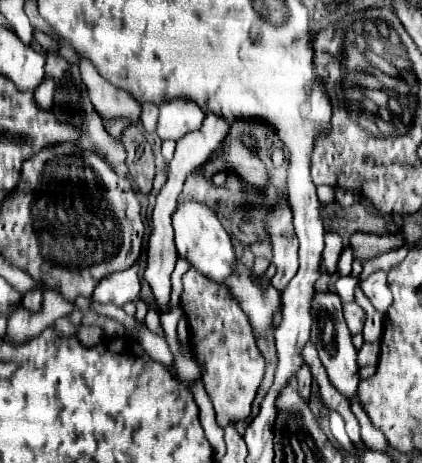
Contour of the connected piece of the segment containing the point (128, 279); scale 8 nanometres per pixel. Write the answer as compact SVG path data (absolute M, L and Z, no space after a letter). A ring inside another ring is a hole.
M132 265L126 271L110 273L108 277L100 279L98 287L94 289L96 303L112 303L122 307L128 301L138 301L140 295L140 279L138 279L138 265Z

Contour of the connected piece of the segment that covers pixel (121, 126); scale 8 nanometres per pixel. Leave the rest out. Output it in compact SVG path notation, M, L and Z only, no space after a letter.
M110 119L110 121L106 121L106 129L112 133L112 137L116 137L116 139L120 139L120 133L126 129L130 125L130 121L128 119Z

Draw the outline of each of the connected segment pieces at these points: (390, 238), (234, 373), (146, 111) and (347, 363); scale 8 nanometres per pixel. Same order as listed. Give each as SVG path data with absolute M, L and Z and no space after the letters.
M401 229L387 235L360 233L358 231L350 237L350 249L354 251L354 257L362 259L362 261L401 247L403 244L404 233Z
M196 269L186 271L182 283L184 291L180 297L180 307L184 309L190 325L192 349L204 365L202 383L210 399L214 401L218 425L226 427L250 415L254 391L258 389L264 373L264 357L256 345L248 317L242 313L242 309L224 287L214 285L214 281L202 277L202 273L198 273Z
M142 105L142 127L152 133L152 129L156 129L158 125L158 107L156 105Z
M314 291L310 341L316 345L320 361L326 367L326 373L328 373L332 385L348 399L356 397L356 389L358 389L358 381L360 381L360 377L356 375L356 371L358 371L358 363L356 363L358 349L352 343L350 329L346 329L346 321L342 317L342 301L332 291L324 291L324 293L322 291Z

